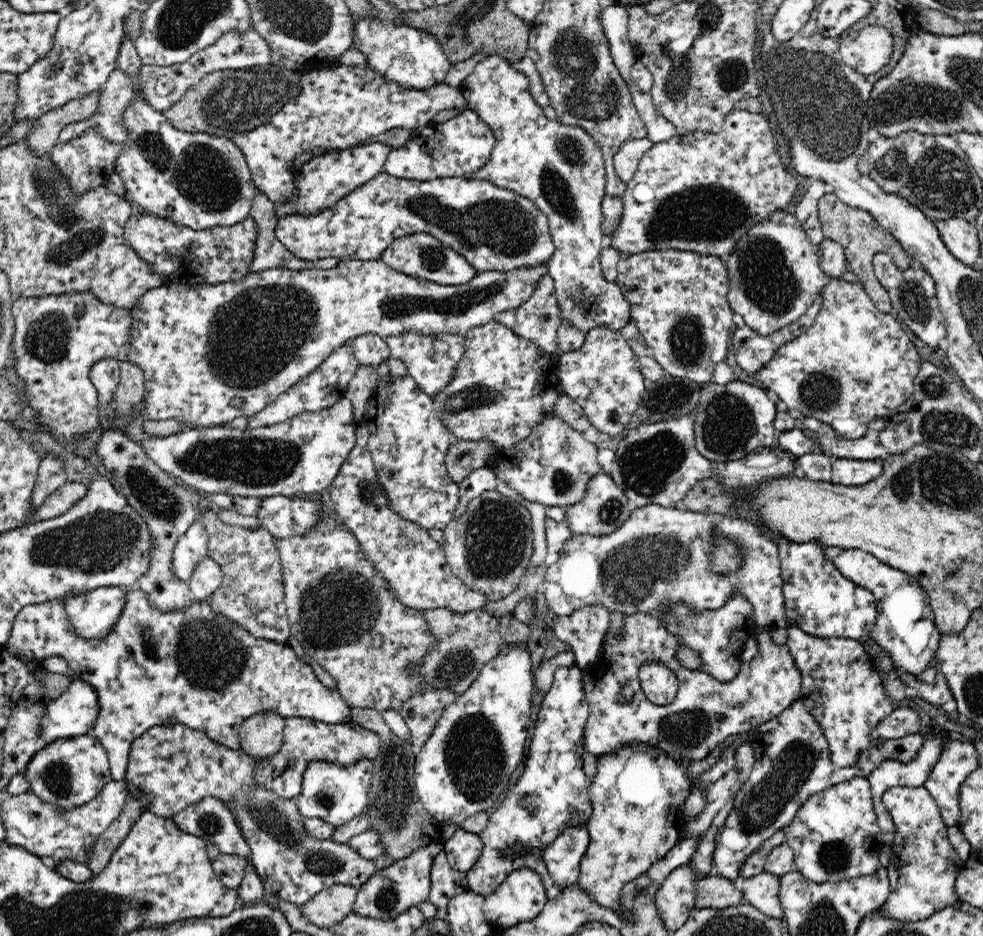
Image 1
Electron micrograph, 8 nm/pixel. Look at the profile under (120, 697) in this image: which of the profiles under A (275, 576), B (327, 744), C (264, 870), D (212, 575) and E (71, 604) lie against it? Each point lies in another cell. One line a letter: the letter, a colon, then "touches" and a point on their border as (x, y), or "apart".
A: touches (241, 626)
B: touches (317, 720)
C: touches (173, 723)
D: touches (200, 599)
E: touches (83, 635)

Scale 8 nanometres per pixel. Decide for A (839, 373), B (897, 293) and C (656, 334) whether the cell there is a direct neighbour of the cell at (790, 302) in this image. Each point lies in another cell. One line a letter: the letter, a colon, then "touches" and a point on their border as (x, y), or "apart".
A: touches (825, 286)
B: apart
C: touches (728, 285)

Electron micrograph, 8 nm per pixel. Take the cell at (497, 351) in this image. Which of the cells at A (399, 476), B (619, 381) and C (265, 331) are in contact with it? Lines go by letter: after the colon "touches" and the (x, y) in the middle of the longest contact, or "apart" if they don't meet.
A: touches (441, 421)
B: touches (558, 375)
C: touches (478, 326)

